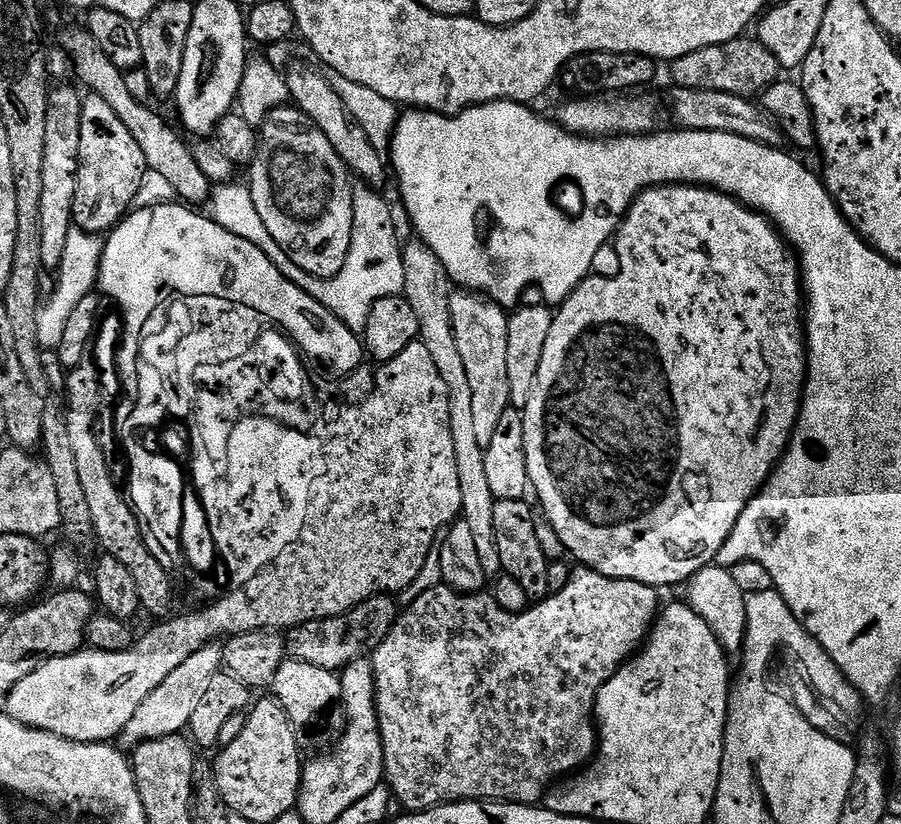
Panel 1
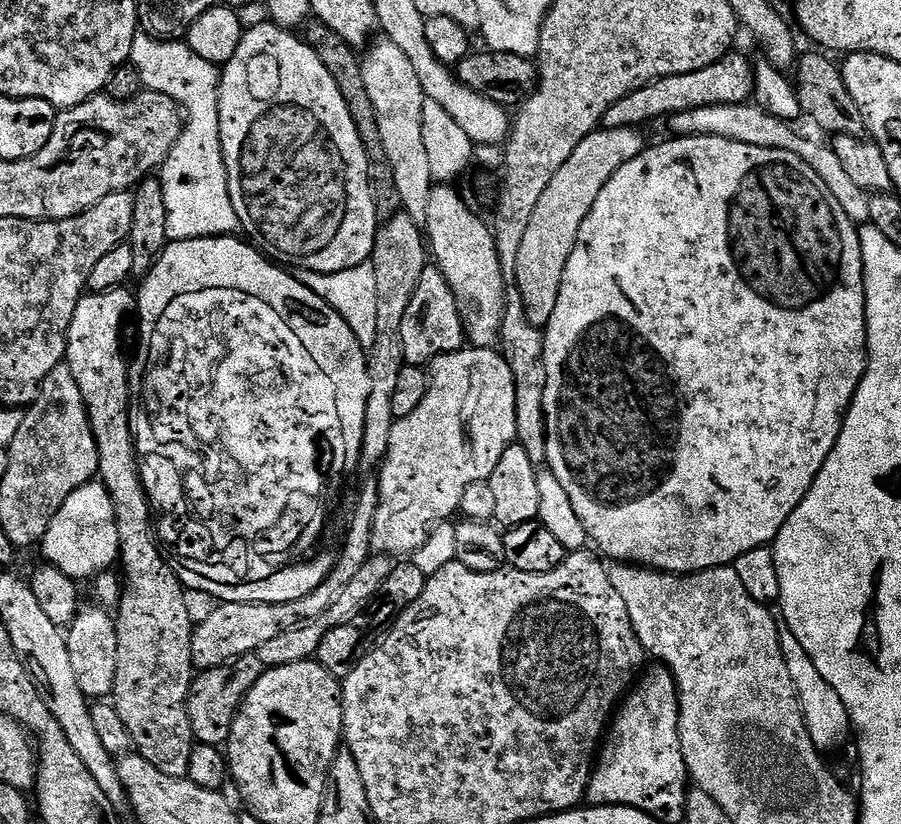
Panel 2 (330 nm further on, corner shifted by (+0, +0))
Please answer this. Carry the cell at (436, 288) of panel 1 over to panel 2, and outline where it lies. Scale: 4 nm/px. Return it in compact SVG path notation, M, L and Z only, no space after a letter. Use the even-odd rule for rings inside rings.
M378 40L363 53L362 78L366 82L366 94L370 94L370 102L374 102L382 146L394 170L394 186L398 186L403 211L414 218L416 224L423 226L434 187L430 154L426 154L426 138L422 134L422 110L426 97L410 58L406 58L392 40Z

